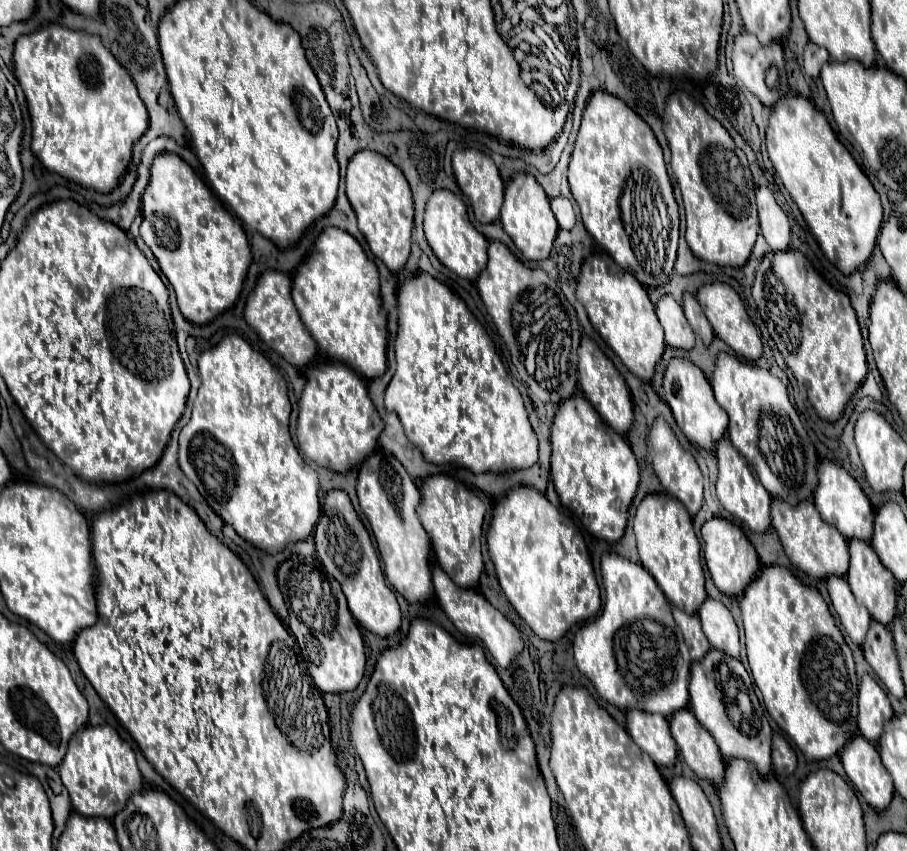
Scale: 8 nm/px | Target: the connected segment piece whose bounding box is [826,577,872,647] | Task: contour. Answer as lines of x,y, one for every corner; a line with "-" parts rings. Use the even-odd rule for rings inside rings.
830,577
828,581
828,593
830,593
830,599
832,599
832,607
844,627
844,631
850,635
850,639
856,643
856,645
864,645
864,639
866,639
866,633
868,633
868,627
870,627
870,613
868,609
860,607
856,601
854,601
854,595
848,587
848,581
844,577

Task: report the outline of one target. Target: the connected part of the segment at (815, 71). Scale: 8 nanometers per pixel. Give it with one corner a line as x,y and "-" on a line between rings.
808,43
806,49
804,49
804,71
806,75
810,75
812,79
816,79
820,75
820,69
824,63
830,61
830,55
826,49
814,45
814,43

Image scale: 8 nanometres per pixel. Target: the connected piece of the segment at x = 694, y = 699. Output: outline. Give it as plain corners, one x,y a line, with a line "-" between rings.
708,651
708,655
702,659
702,661
696,661
692,663
692,677
690,677
690,711
694,713
694,717
712,733
712,737
716,739
718,747
720,747
720,753
722,757
728,761
728,759
746,759
750,761
758,775
760,777
768,777
772,775
772,761
770,761
770,739
772,739
772,729
768,723
762,723
758,733
748,737
744,735
738,727
732,725
732,721
728,719
726,715
726,707
724,707
724,701
722,701
722,693
720,689
716,687
716,669
718,665
724,661
724,653
722,651

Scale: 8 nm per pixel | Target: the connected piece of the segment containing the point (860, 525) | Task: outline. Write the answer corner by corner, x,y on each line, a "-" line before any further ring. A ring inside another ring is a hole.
822,461
818,465
818,487
814,491
814,505
820,513
820,517
826,523
834,525
846,539
870,541
872,523
874,523
872,505
870,505
868,497
864,495
864,491
860,489
860,485
840,465
834,465
832,461

